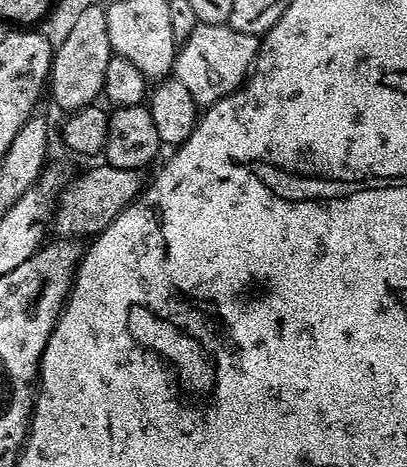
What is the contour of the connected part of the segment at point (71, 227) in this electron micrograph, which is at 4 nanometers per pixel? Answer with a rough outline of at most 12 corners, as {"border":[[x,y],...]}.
{"border":[[90,167],[63,186],[58,237],[93,237],[138,196],[137,171]]}

